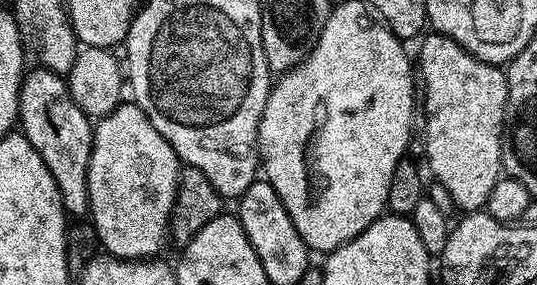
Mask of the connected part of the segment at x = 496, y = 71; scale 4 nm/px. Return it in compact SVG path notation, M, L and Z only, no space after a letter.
M426 34L421 37L420 43L422 43L422 49L418 52L418 60L416 56L416 64L427 86L427 92L424 95L426 109L424 159L430 163L431 177L448 190L455 209L466 214L485 209L488 194L492 194L492 186L496 186L496 182L504 172L502 134L506 122L506 99L508 98L505 71L499 65L489 64L468 54L468 50L464 50L447 36Z

